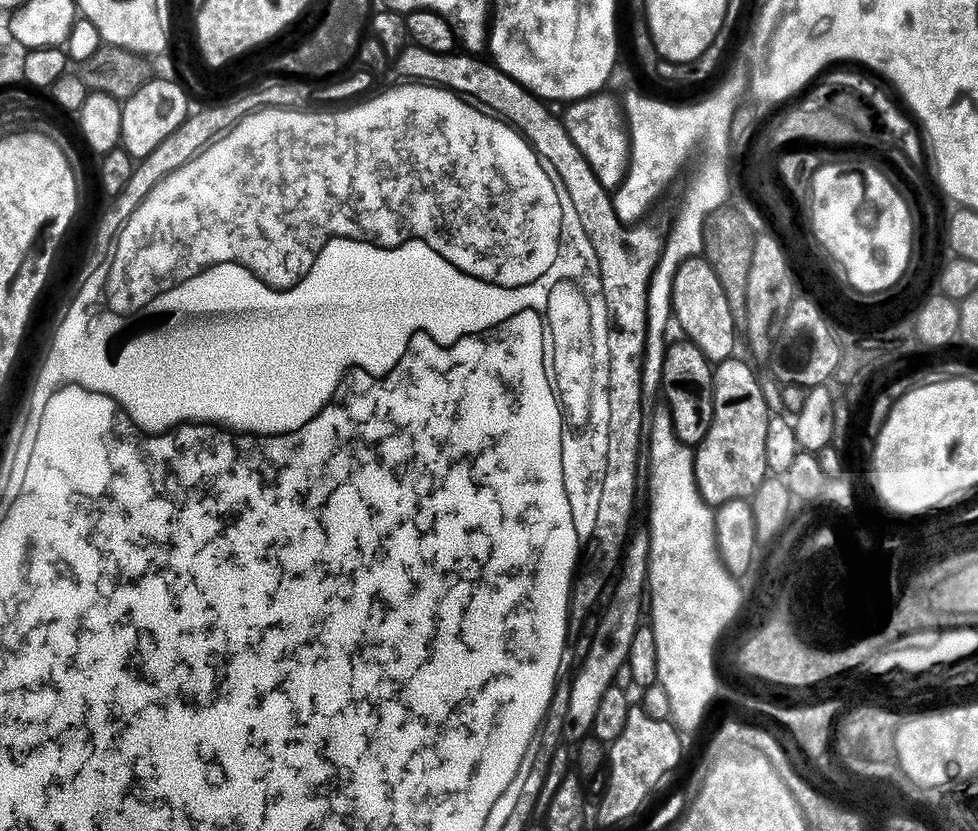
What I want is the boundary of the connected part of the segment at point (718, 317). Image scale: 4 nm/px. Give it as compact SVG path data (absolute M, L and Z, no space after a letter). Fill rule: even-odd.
M703 258L686 261L677 271L673 280L672 314L675 323L685 337L702 350L702 354L713 365L724 360L733 359L736 348L737 321L732 319L730 302L726 298L726 290L722 290L722 282L718 282L718 274Z

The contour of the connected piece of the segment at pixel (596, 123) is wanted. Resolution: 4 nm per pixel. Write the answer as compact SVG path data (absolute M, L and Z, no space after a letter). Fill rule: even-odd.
M597 94L587 100L578 100L567 105L568 113L562 116L570 138L578 150L588 159L588 165L594 170L598 182L609 190L619 189L629 173L630 129L622 111L621 101L609 94Z

